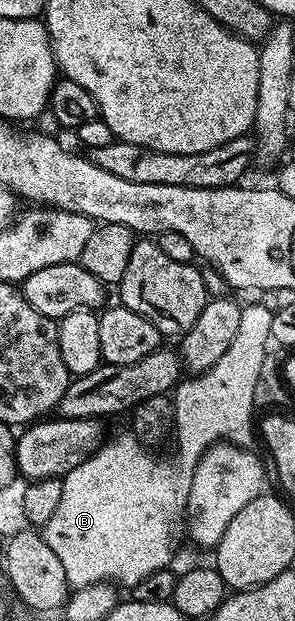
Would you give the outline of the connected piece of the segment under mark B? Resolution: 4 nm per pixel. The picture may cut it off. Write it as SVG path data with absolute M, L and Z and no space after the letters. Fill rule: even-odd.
M254 303L254 305L249 306L246 304L241 310L239 331L235 331L235 339L231 339L231 347L227 351L227 355L223 355L223 359L219 359L219 363L215 363L215 367L211 367L207 372L190 376L188 378L190 381L188 379L182 380L176 386L171 400L174 407L172 428L175 430L175 433L177 429L177 446L174 447L173 454L170 457L152 457L144 449L146 446L143 444L142 438L132 431L126 431L126 433L115 434L110 441L108 438L100 449L96 449L86 461L79 463L79 467L72 469L63 478L63 496L59 499L59 508L56 509L55 515L51 515L51 519L47 519L47 523L43 526L43 536L47 547L51 547L51 551L55 551L55 556L59 558L59 563L63 563L63 571L67 571L67 579L73 589L86 589L88 585L100 585L102 583L112 583L117 587L122 587L121 585L132 587L138 585L143 579L147 579L147 575L166 568L170 564L169 560L173 557L173 536L176 535L177 529L179 533L179 522L182 520L185 512L187 495L191 491L191 479L195 475L195 467L199 463L201 456L209 450L210 445L232 443L244 446L246 443L249 443L245 441L255 437L255 431L251 427L251 407L256 399L255 383L259 380L266 340L268 336L273 335L274 320L275 314L260 303Z

